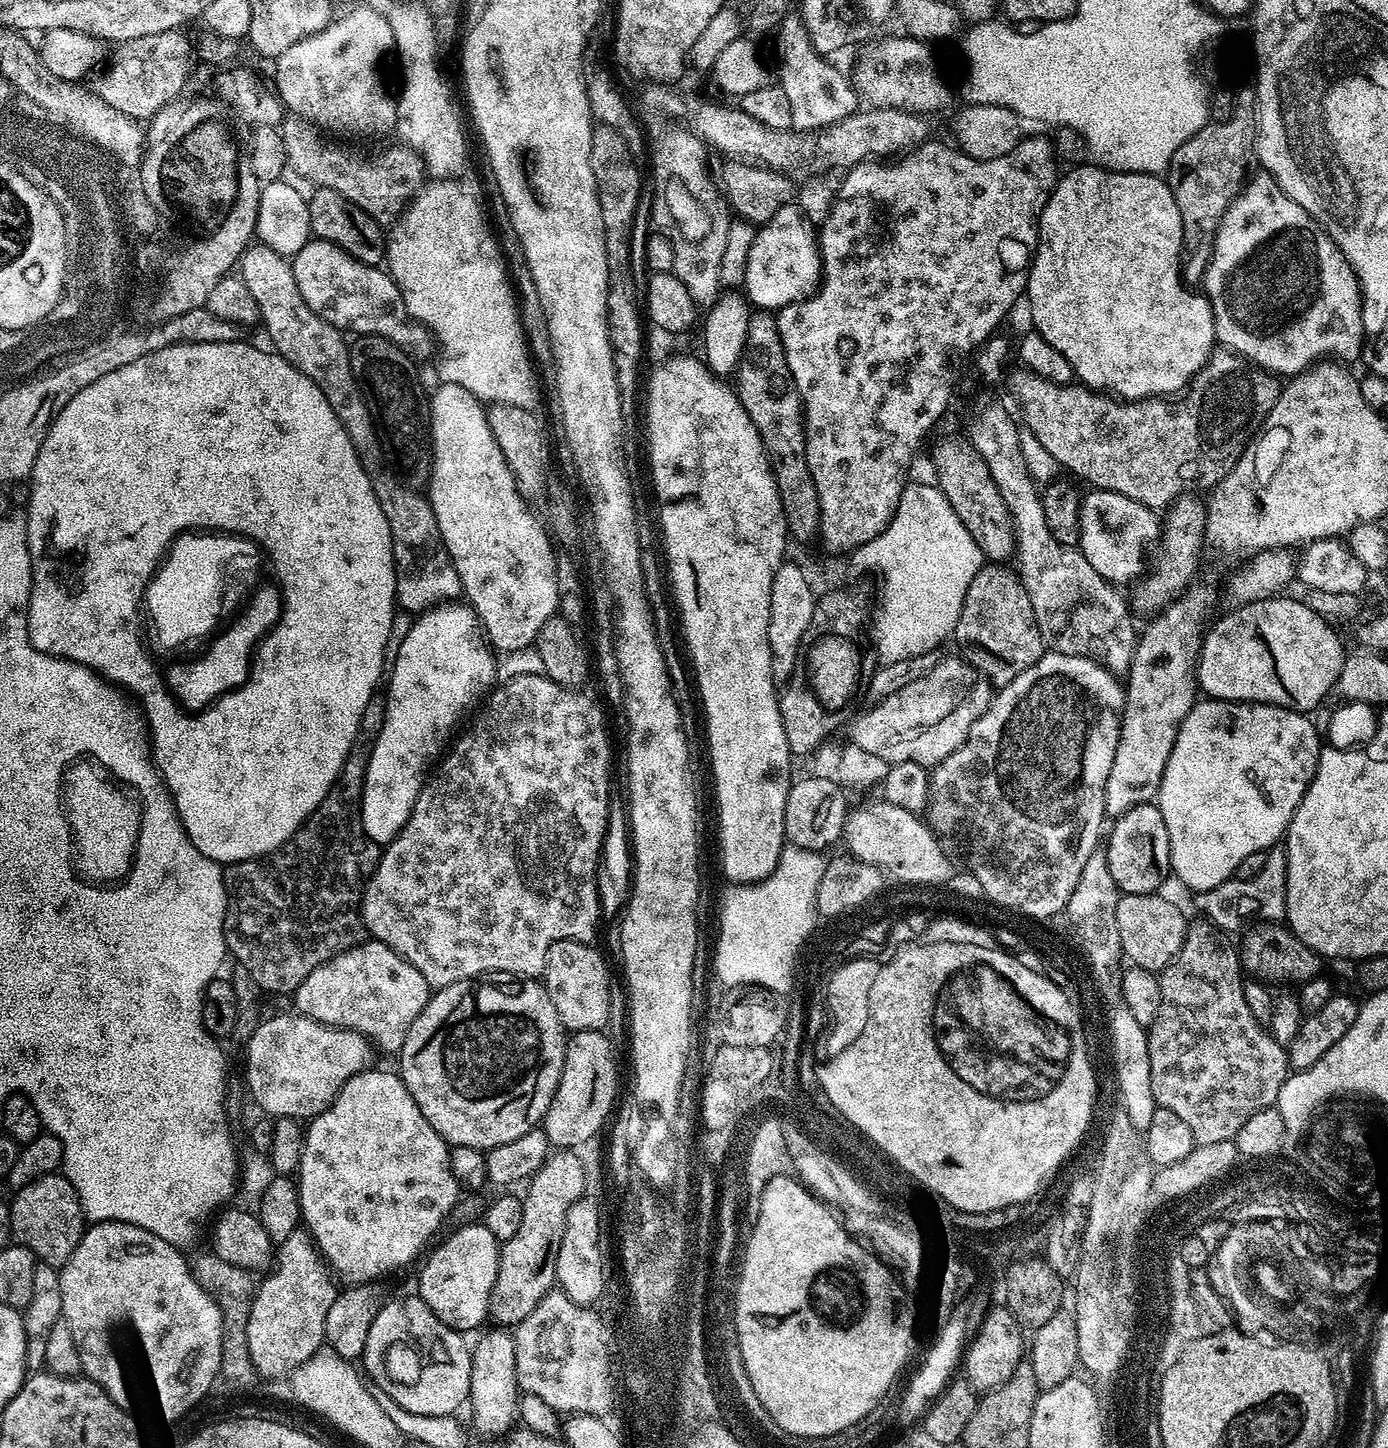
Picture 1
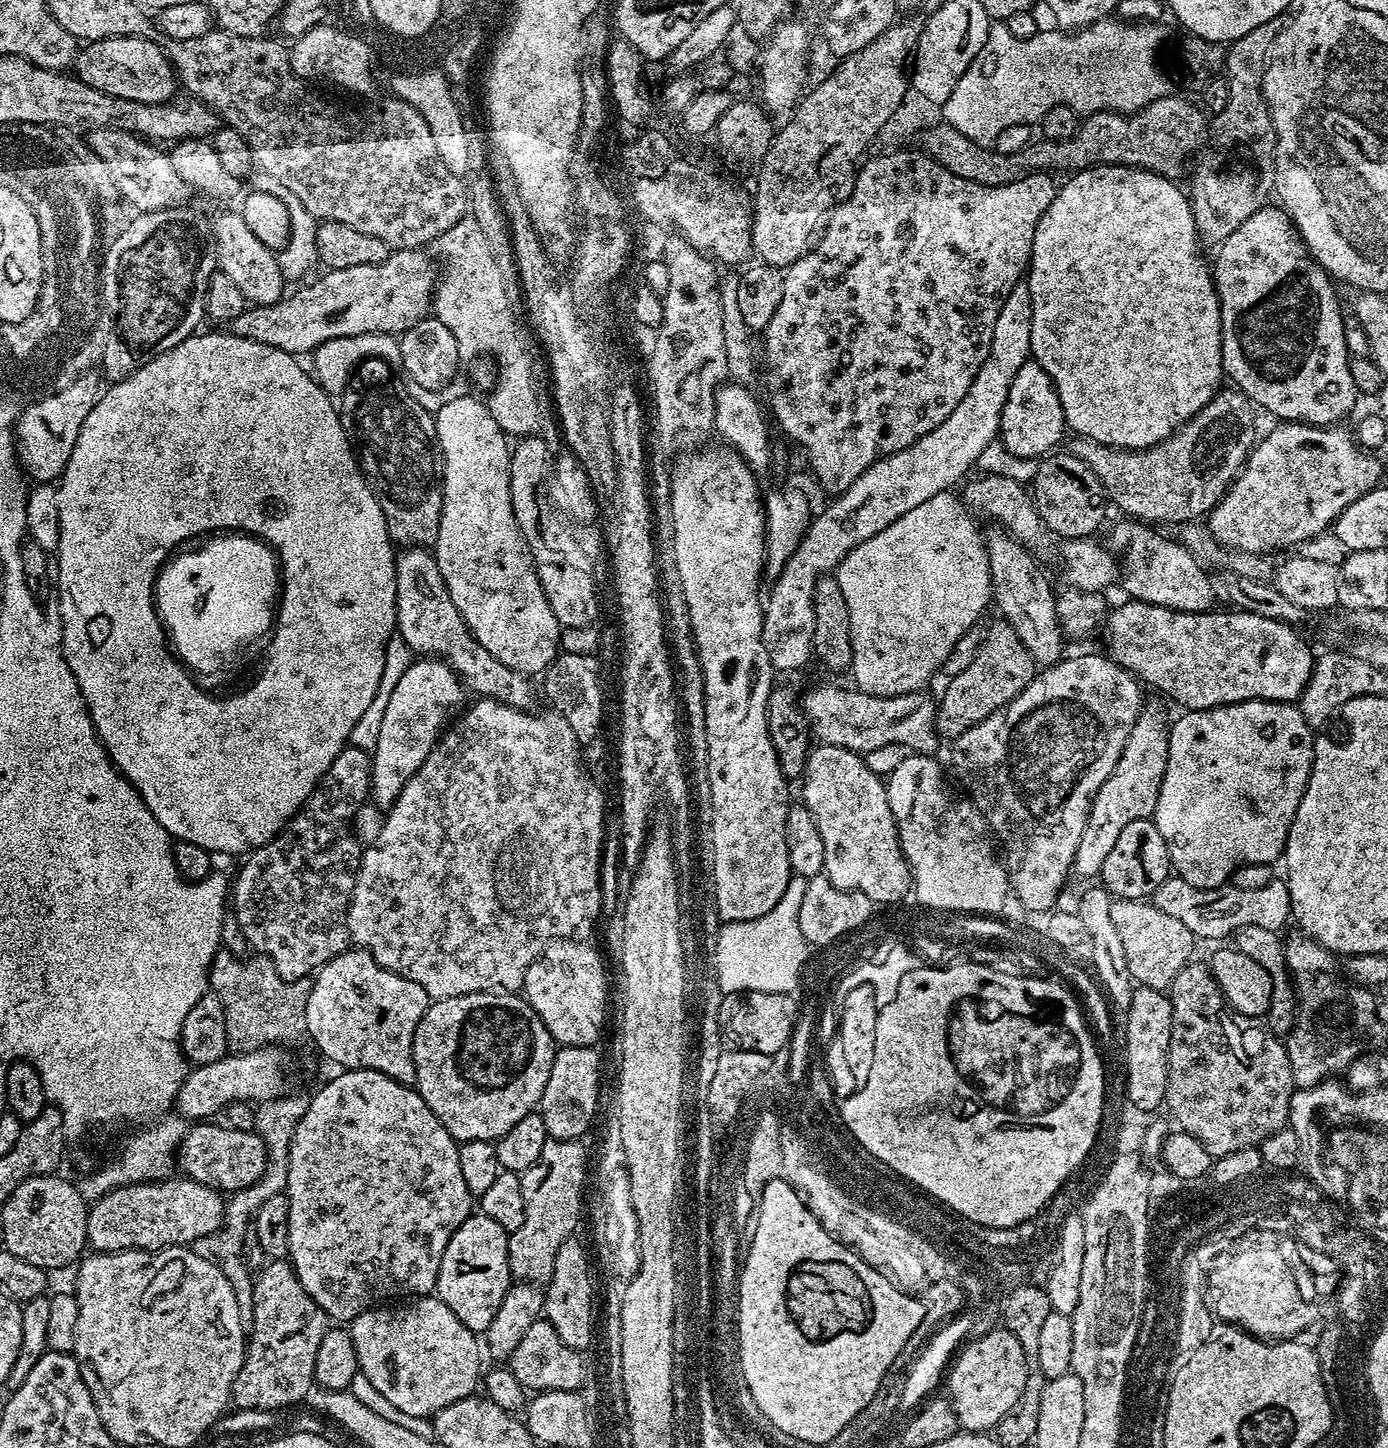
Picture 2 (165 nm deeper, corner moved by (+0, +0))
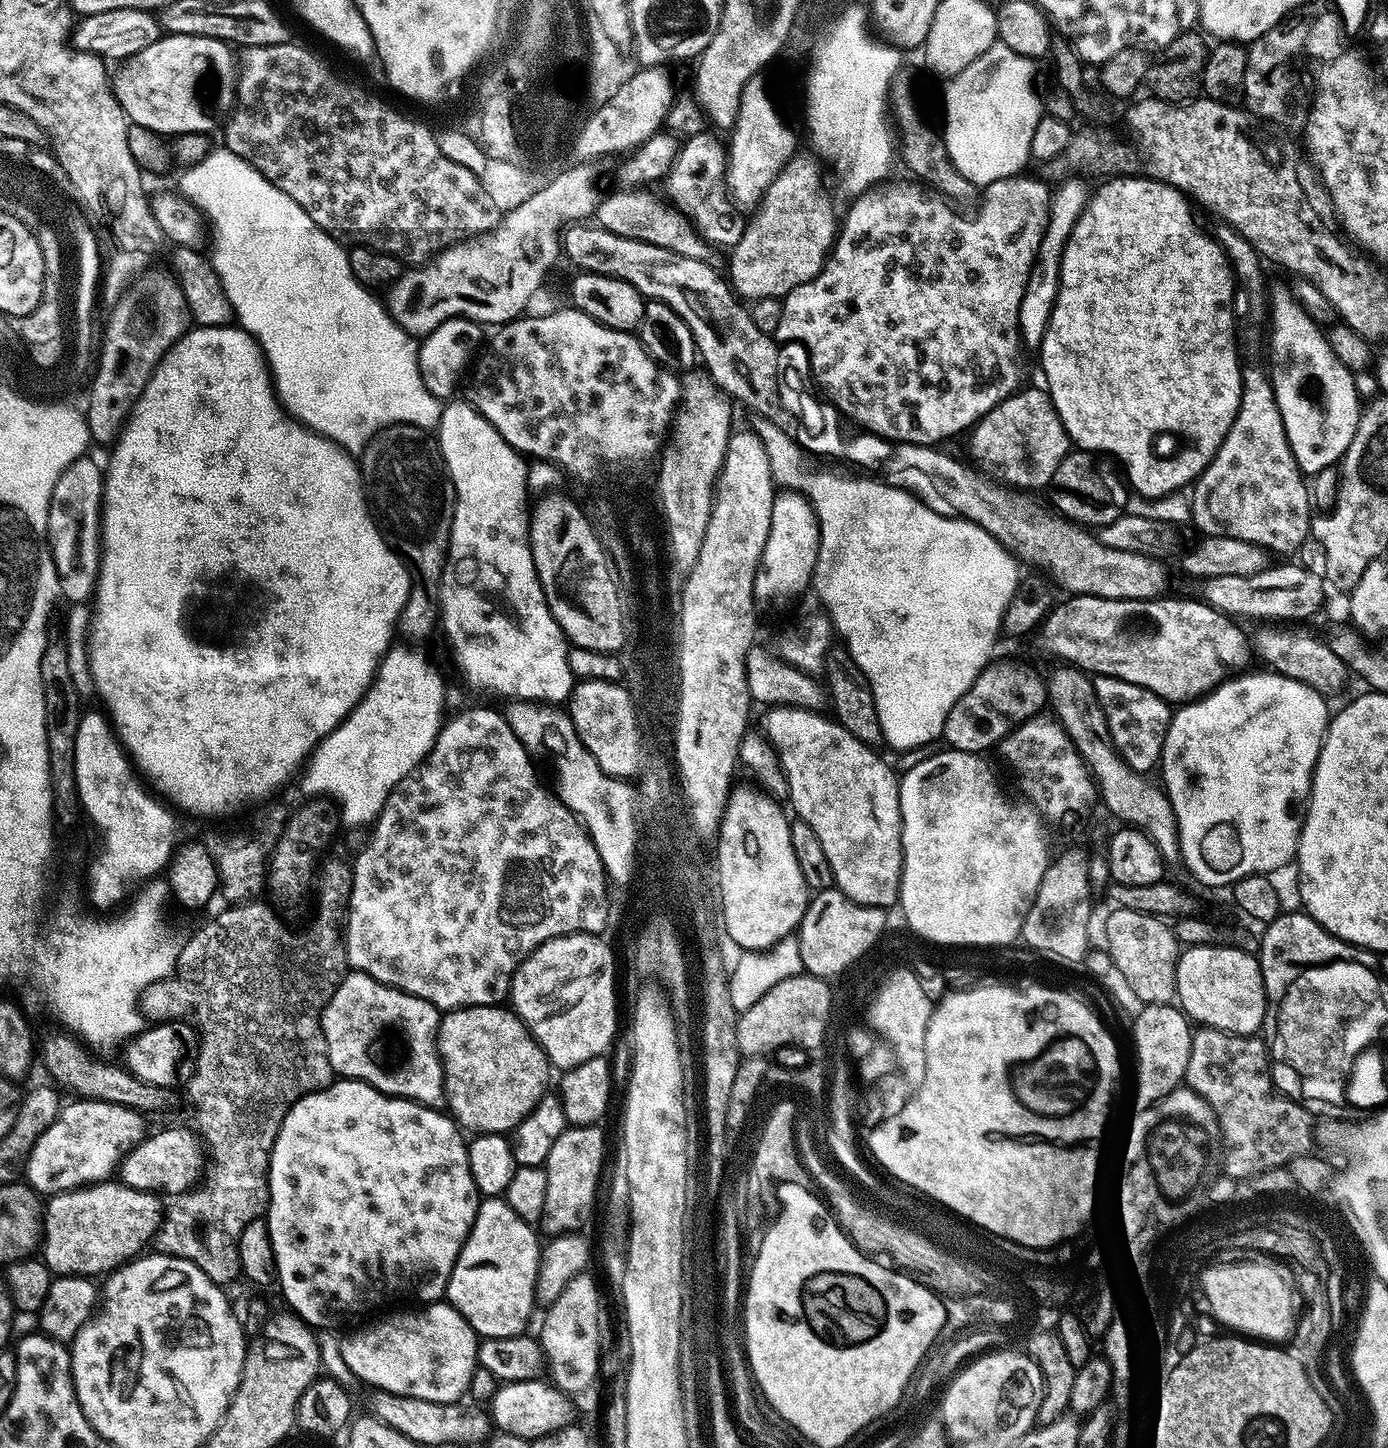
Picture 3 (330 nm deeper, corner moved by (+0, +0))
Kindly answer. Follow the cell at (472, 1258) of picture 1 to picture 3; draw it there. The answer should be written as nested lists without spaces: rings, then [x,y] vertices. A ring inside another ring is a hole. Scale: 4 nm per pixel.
[[[503,1198],[481,1199],[476,1221],[468,1231],[466,1242],[458,1254],[446,1293],[447,1303],[460,1311],[477,1337],[510,1338],[521,1335],[527,1329],[524,1327],[527,1326],[532,1308],[536,1304],[536,1274],[542,1247],[541,1241],[536,1241],[536,1236],[538,1237],[537,1229],[518,1218],[518,1214],[510,1210]]]

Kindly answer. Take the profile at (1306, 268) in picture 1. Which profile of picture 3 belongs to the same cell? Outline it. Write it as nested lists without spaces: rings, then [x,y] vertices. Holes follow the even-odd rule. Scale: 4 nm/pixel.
[[[1291,287],[1271,289],[1270,326],[1271,324],[1272,337],[1269,335],[1266,340],[1266,373],[1285,424],[1289,448],[1304,474],[1324,472],[1331,464],[1333,467],[1343,460],[1360,421],[1362,401],[1356,393],[1355,375],[1349,368],[1342,366],[1338,358],[1334,358],[1334,350],[1330,350],[1325,329],[1314,323],[1310,314],[1306,314],[1303,303],[1297,299]]]

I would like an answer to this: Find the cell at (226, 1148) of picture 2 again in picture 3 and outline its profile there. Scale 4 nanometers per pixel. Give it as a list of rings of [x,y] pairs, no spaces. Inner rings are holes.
[[[164,1128],[145,1135],[143,1142],[120,1163],[118,1176],[123,1183],[143,1192],[183,1194],[199,1185],[206,1162],[206,1148],[201,1137],[188,1128]]]

